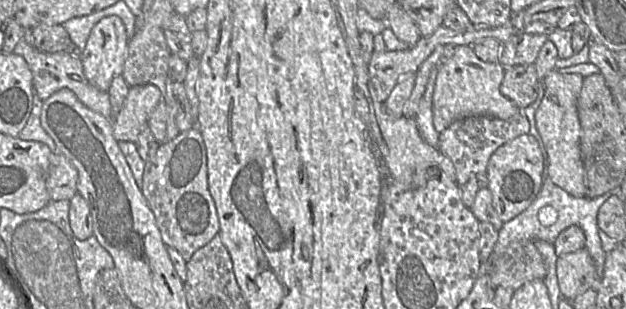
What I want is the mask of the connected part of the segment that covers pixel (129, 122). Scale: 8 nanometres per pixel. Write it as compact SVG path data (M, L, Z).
M152 84L130 87L120 110L113 115L113 136L117 141L136 143L148 125L151 112L162 100L159 88Z

